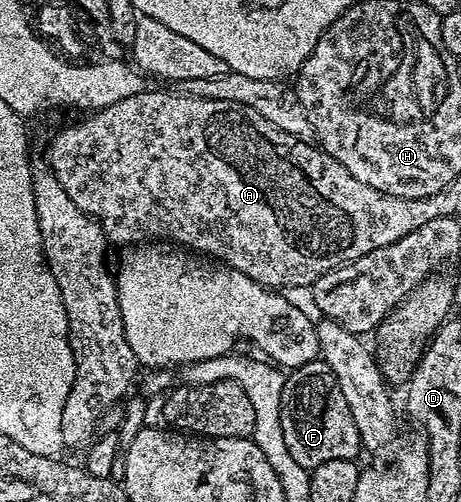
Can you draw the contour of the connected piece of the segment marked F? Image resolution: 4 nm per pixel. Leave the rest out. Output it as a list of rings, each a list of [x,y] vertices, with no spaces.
[[[320,357],[295,368],[285,378],[280,416],[286,449],[290,449],[290,457],[298,465],[311,469],[326,461],[355,460],[356,454],[362,451],[358,426],[350,415],[338,378]]]

